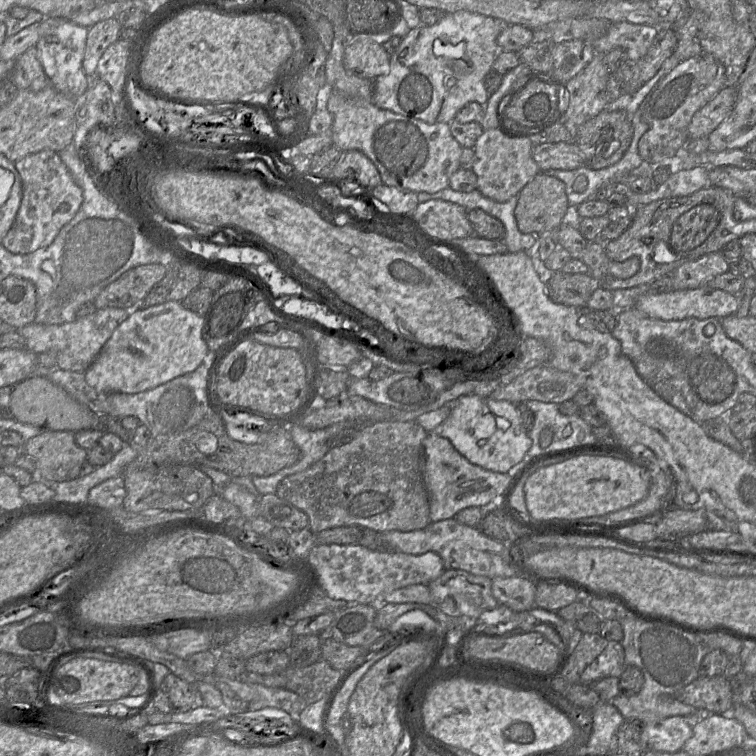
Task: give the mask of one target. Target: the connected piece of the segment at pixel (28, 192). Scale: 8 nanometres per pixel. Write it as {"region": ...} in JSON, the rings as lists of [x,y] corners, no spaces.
{"region":[[[42,150],[21,158],[14,162],[14,165],[22,181],[22,198],[13,225],[2,239],[1,244],[13,254],[29,254],[49,246],[54,241],[61,228],[69,223],[78,212],[83,202],[83,193],[74,182],[58,152]]]}

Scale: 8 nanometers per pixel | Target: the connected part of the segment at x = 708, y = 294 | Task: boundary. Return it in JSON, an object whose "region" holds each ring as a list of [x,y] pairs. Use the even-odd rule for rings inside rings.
{"region":[[[705,285],[696,289],[672,290],[665,293],[646,293],[637,299],[634,308],[650,318],[665,321],[687,318],[723,319],[739,311],[740,296]]]}

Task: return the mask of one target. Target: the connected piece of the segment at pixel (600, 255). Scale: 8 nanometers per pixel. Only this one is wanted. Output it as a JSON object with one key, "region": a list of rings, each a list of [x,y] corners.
{"region":[[[588,241],[582,261],[589,267],[589,273],[597,280],[607,277],[627,279],[635,275],[640,269],[640,259],[632,257],[623,262],[615,262],[608,258],[605,243]]]}

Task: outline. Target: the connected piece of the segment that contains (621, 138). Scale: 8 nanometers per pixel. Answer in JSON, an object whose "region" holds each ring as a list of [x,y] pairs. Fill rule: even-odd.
{"region":[[[602,111],[573,129],[573,142],[584,158],[584,166],[600,170],[616,164],[628,150],[633,138],[632,116],[624,111]]]}

